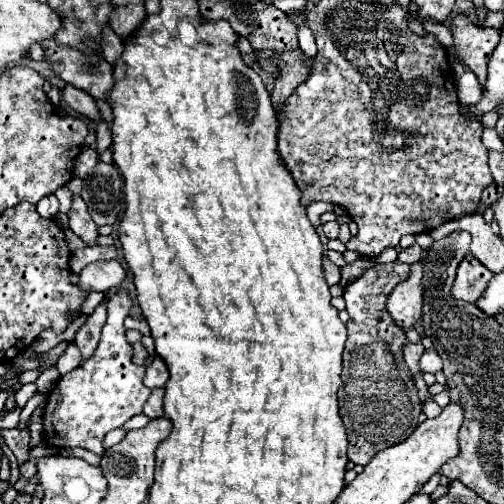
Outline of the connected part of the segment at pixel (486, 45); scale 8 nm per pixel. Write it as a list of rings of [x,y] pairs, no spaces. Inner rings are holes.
[[[459,14],[453,18],[451,26],[453,34],[453,52],[469,66],[481,84],[487,80],[487,62],[491,58],[491,52],[499,44],[499,30],[497,28],[483,28],[473,24],[465,14]]]

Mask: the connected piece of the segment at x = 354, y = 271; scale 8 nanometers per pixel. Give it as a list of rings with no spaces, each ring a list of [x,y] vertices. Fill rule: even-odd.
[[[357,258],[355,262],[351,262],[351,264],[347,264],[345,268],[341,268],[341,286],[347,286],[347,284],[351,284],[353,280],[357,280],[367,268],[371,268],[375,262],[373,262],[373,258]]]

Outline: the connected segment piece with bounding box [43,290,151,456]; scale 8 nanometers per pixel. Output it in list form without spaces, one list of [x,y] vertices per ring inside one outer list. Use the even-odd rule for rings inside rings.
[[[119,290],[111,300],[109,300],[109,308],[107,308],[107,322],[103,326],[101,332],[101,342],[95,350],[95,356],[91,356],[85,364],[81,364],[79,368],[75,368],[73,372],[65,374],[63,378],[59,378],[59,382],[55,384],[53,392],[49,394],[49,404],[45,408],[43,414],[43,426],[45,429],[46,442],[50,446],[81,446],[93,454],[103,454],[103,436],[113,430],[113,428],[121,428],[129,418],[141,414],[145,400],[149,398],[151,390],[143,384],[143,376],[145,376],[145,366],[135,366],[131,362],[133,356],[133,348],[127,344],[125,340],[125,326],[123,320],[129,316],[131,312],[131,298],[127,290]]]

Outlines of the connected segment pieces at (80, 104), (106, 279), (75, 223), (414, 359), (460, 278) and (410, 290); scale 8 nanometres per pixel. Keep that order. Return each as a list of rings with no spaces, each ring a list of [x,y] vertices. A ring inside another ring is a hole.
[[[67,84],[67,86],[61,90],[61,96],[63,96],[63,102],[65,102],[69,108],[73,108],[75,112],[85,114],[85,116],[89,116],[89,118],[93,118],[93,120],[99,120],[97,104],[95,104],[95,100],[93,100],[87,92],[83,92],[83,90],[73,88],[71,84]]]
[[[117,260],[93,262],[85,266],[79,274],[79,288],[83,292],[107,292],[113,286],[119,286],[125,278],[125,270]]]
[[[73,196],[73,204],[69,210],[69,228],[87,244],[87,246],[95,246],[95,238],[99,236],[95,222],[91,220],[87,206],[83,202],[81,196]]]
[[[407,342],[405,346],[403,346],[403,360],[405,360],[405,364],[407,364],[407,368],[411,370],[411,372],[419,372],[419,356],[423,354],[423,344],[421,342]]]
[[[463,258],[457,268],[453,296],[465,302],[475,302],[483,294],[483,288],[487,288],[487,280],[491,280],[491,272],[487,272],[479,260]]]
[[[421,262],[411,264],[409,278],[397,284],[387,298],[387,304],[385,304],[387,312],[393,318],[393,322],[401,328],[409,328],[421,318],[421,308],[423,308],[421,272],[423,272]]]

